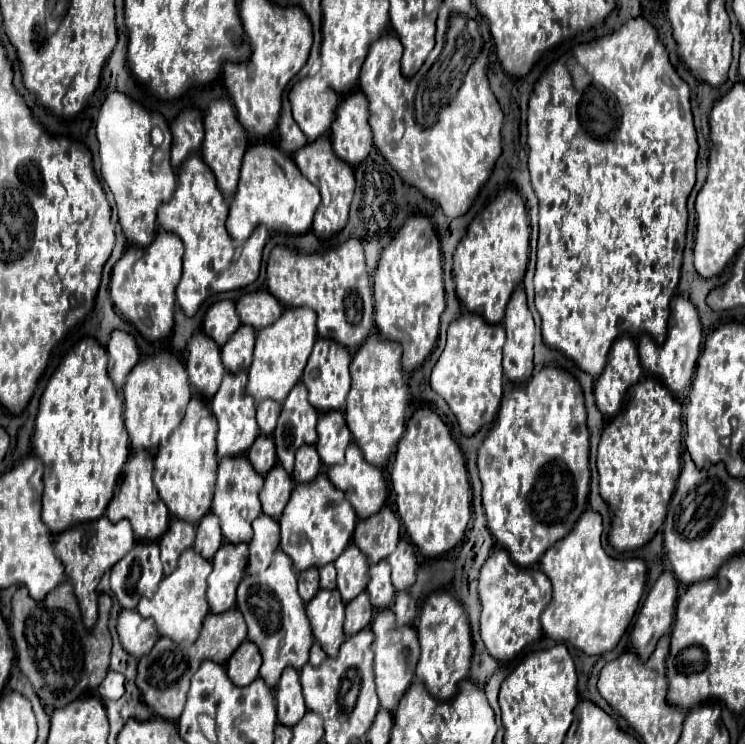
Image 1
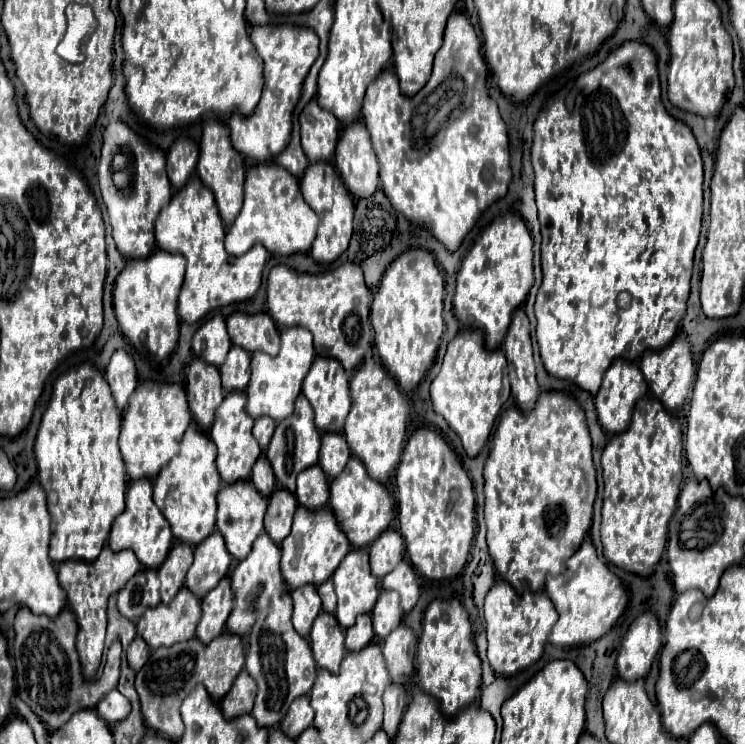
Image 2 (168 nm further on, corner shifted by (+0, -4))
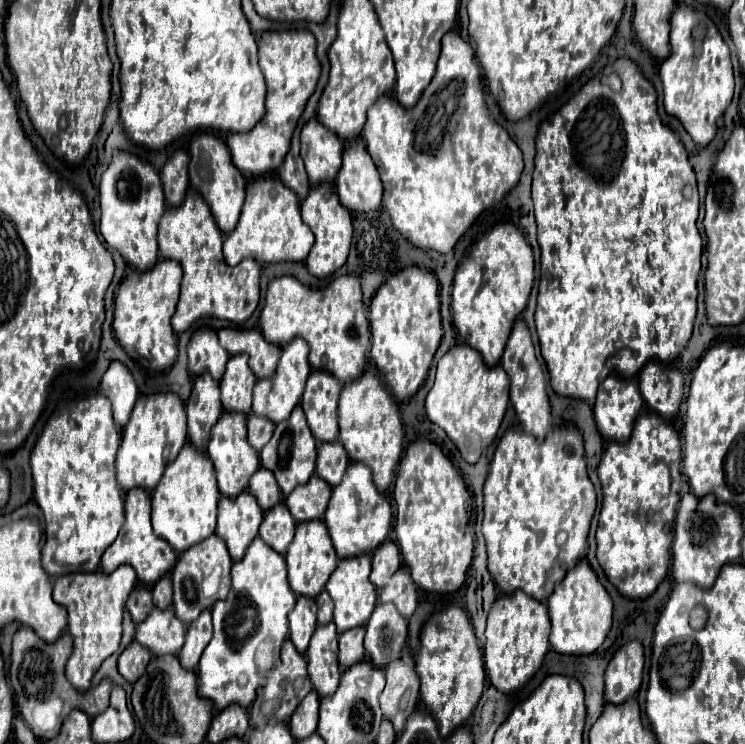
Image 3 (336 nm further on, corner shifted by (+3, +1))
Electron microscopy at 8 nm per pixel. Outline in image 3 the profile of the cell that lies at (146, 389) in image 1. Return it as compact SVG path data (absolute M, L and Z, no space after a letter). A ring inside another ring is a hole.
M173 392L139 396L125 430L121 430L121 446L117 452L119 486L123 490L131 490L135 486L151 490L153 486L157 486L167 462L179 454L185 442L187 442L187 418L185 404L179 396Z

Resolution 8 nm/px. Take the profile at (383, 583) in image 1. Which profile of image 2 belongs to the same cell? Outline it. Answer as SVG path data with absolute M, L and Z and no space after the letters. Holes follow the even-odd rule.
M380 591L380 597L372 609L374 633L376 641L384 641L392 629L396 629L404 619L404 611L400 607L400 599L396 591Z

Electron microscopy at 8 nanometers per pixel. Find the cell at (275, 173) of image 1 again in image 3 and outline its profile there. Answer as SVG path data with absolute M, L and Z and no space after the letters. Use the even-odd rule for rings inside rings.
M255 178L247 184L247 196L243 204L243 212L233 232L225 236L223 254L229 266L239 264L245 258L255 258L257 262L301 262L307 258L313 248L313 232L305 226L299 214L301 200L293 190L289 190L277 178Z

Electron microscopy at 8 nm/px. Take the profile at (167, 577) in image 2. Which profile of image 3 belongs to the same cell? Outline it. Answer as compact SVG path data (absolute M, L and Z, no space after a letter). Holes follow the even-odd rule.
M165 574L163 578L159 578L153 588L153 602L157 608L169 608L171 606L171 600L173 600L173 592L171 592L171 576Z

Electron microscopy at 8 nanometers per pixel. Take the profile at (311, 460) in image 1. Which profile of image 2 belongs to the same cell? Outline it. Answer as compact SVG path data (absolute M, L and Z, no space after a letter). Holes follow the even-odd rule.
M308 467L308 471L300 473L296 499L302 507L310 511L318 511L328 505L330 499L330 479L324 475L324 471L316 467Z

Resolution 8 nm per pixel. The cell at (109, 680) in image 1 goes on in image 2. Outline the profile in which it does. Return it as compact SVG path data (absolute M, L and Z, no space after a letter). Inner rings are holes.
M110 691L96 707L100 719L104 719L110 727L114 727L116 723L120 723L122 719L126 719L126 715L130 713L130 701L120 693L120 691Z

